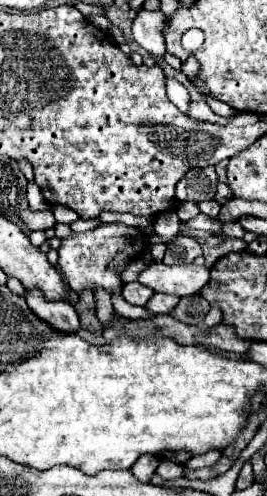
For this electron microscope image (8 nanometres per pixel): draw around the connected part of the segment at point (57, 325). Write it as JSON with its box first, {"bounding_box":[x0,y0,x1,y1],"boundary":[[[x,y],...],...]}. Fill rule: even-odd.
{"bounding_box":[27,290,79,334],"boundary":[[[29,290],[27,306],[33,310],[35,316],[39,316],[43,322],[47,322],[57,332],[75,334],[79,330],[77,312],[67,300],[49,302],[49,300],[45,300],[45,296],[39,290]]]}

